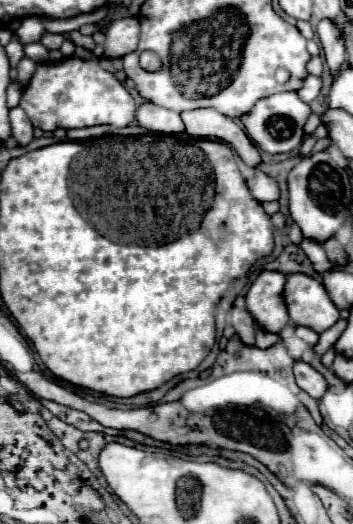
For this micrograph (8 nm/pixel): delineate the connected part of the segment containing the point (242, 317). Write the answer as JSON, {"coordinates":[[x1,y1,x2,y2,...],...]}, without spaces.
{"coordinates":[[232,308,230,320,232,320,232,326,234,326,238,338,240,338,246,346,254,346,254,320,252,320,252,316,250,316,246,310]]}

